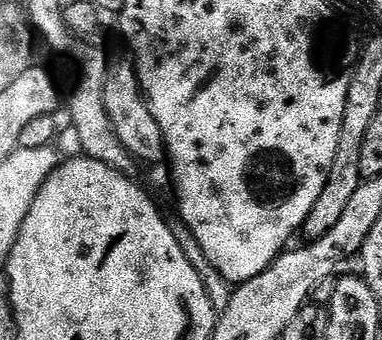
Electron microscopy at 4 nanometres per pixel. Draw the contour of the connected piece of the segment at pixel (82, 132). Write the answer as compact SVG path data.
M79 46L75 50L83 63L79 66L79 83L71 94L71 99L66 99L65 110L71 113L71 126L75 129L75 138L86 157L97 160L109 168L119 170L122 174L134 175L137 163L131 153L117 140L117 132L113 132L113 120L109 120L109 112L105 112L105 80L109 73L109 61L99 50L90 50L87 46Z

